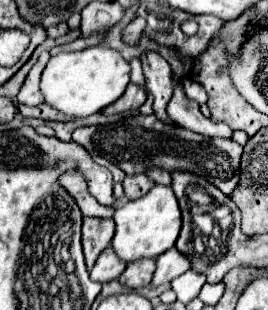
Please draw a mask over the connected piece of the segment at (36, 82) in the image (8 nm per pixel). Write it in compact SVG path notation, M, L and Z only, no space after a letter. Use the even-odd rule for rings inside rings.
M42 52L38 62L32 66L28 78L24 80L22 84L22 90L18 94L18 102L20 104L26 104L26 106L38 106L44 102L44 96L40 92L40 76L42 76L42 70L46 66L46 62L50 60L50 54L48 52Z

